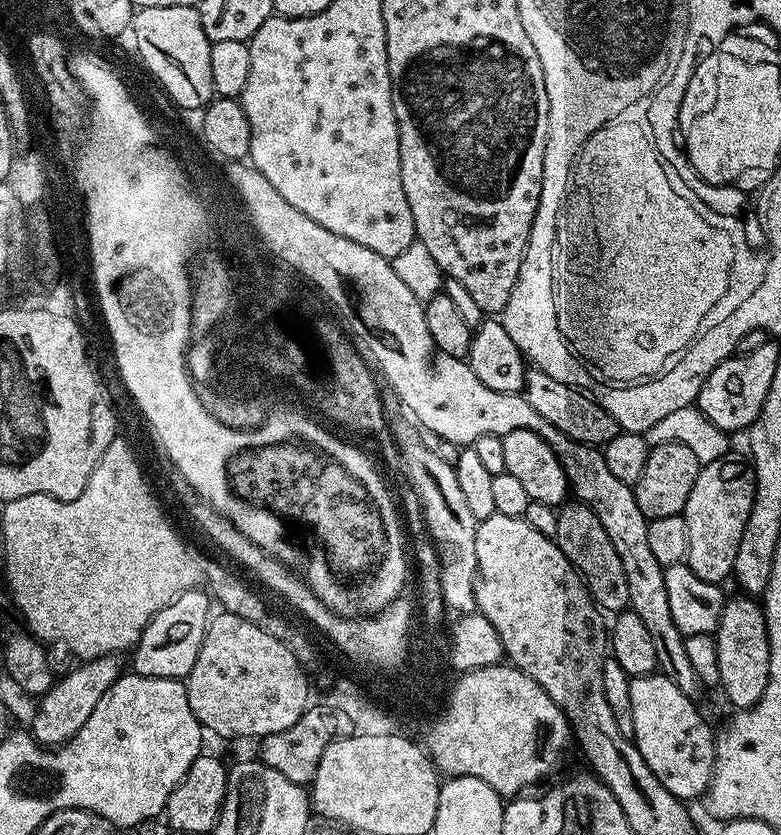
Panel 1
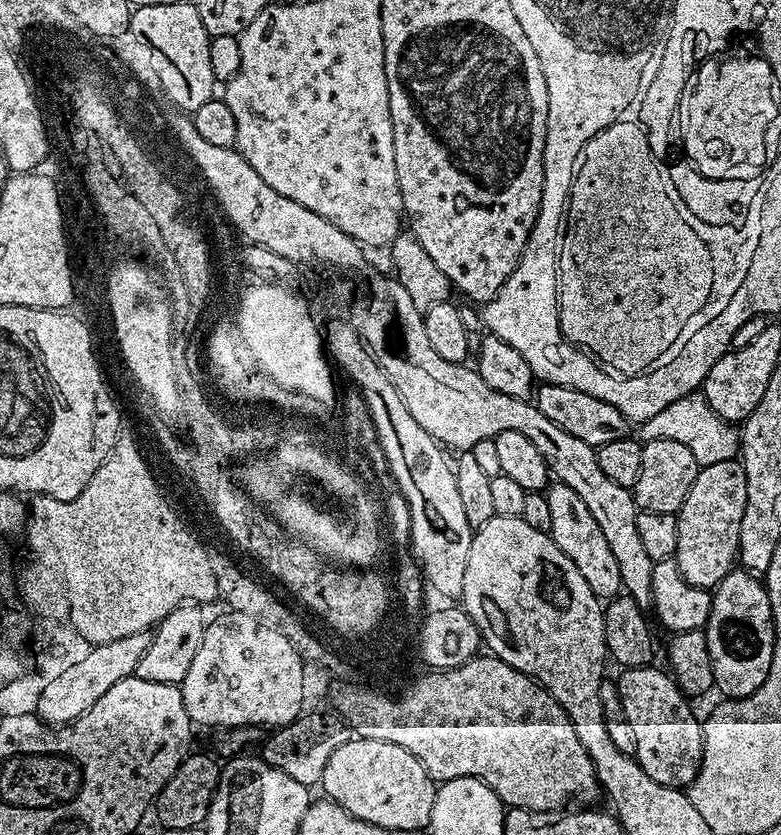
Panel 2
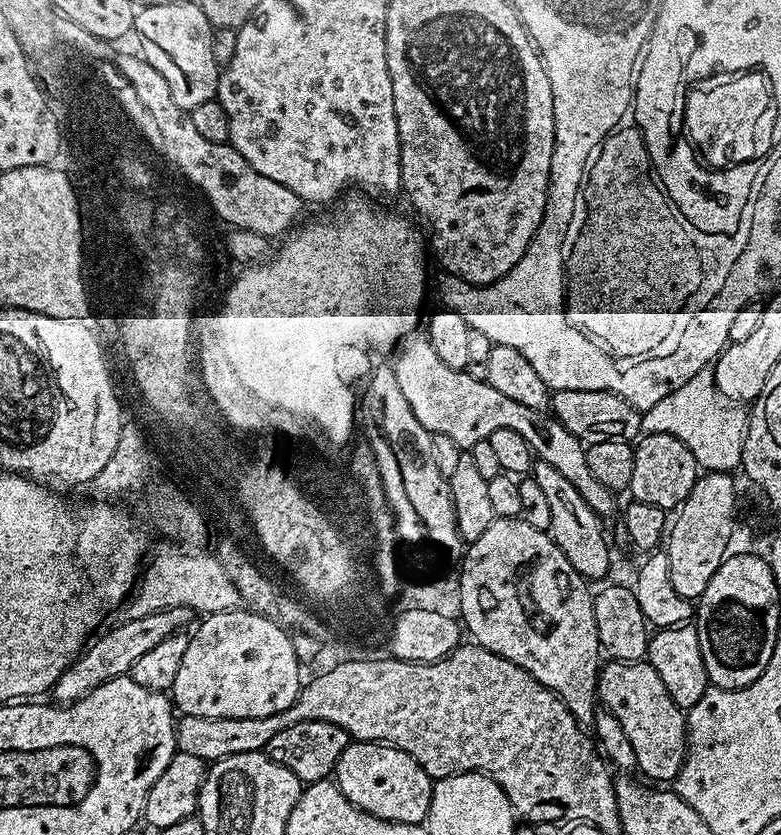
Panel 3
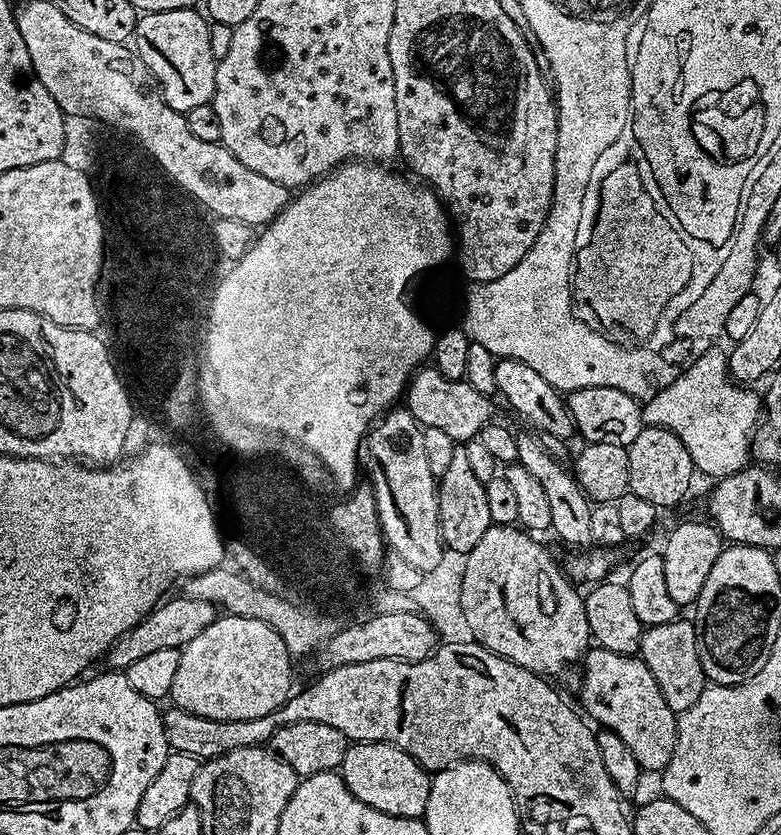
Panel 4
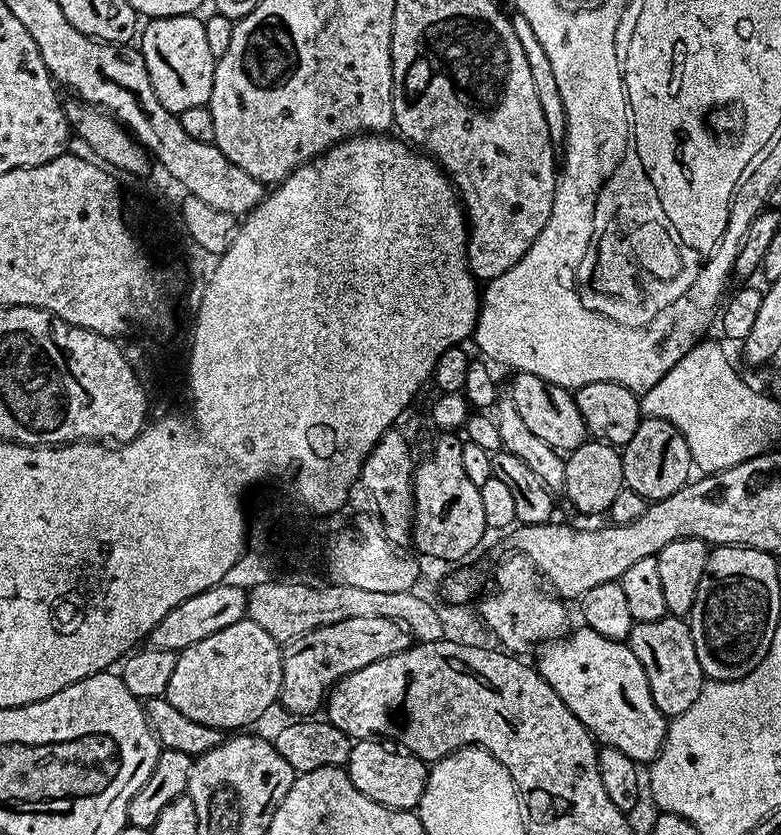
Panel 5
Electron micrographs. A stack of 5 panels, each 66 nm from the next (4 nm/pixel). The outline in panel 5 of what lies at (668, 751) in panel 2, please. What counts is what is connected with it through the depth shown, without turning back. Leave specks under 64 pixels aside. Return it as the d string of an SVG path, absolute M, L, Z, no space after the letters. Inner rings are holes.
M580 626L577 632L547 641L539 652L536 671L601 745L622 750L637 762L655 760L668 733L668 720L654 706L646 670L625 641L604 638L598 630Z

